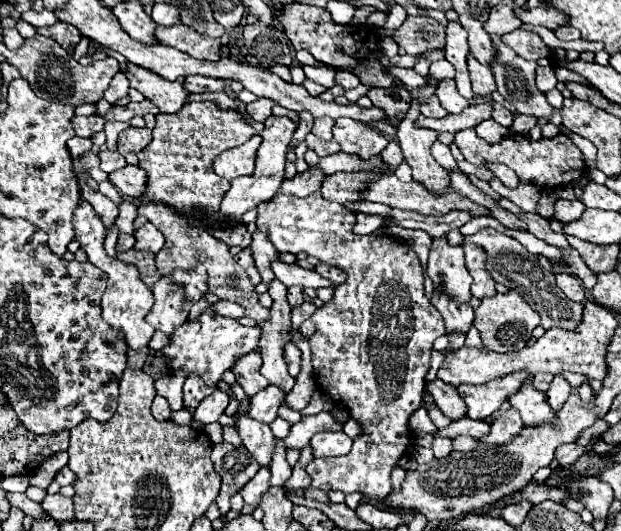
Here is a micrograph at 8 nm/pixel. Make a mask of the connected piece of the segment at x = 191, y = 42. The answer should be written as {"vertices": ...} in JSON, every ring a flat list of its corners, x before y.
{"vertices":[[182,22,172,24,172,26,158,26,154,30,154,36,158,36,158,42,178,48,192,58,210,60,210,62,220,60,220,40,210,38,210,36,202,36]]}

